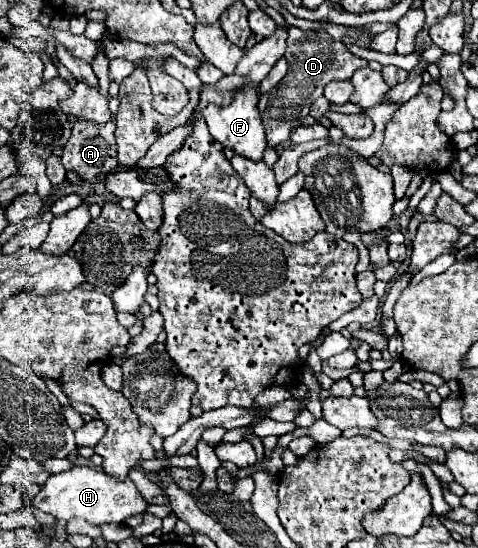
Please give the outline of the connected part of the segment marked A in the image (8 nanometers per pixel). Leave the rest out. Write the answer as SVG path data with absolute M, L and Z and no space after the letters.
M77 120L73 124L71 138L63 146L63 154L61 154L65 170L77 172L91 186L101 182L107 174L115 172L117 170L117 152L115 152L115 134L113 132L115 132L115 122L113 120L107 122L107 124L99 124L99 126L95 126L91 122Z

